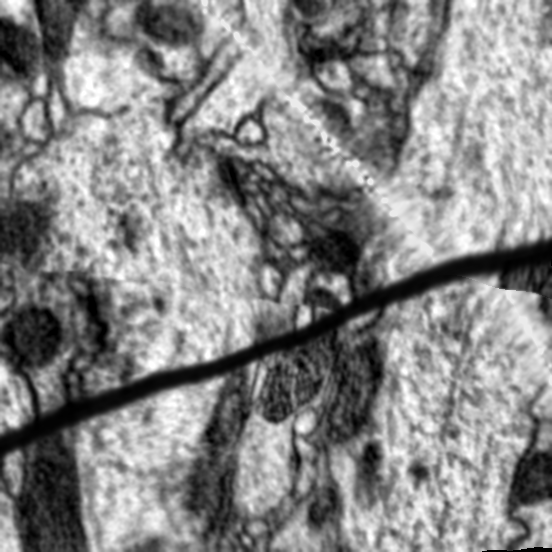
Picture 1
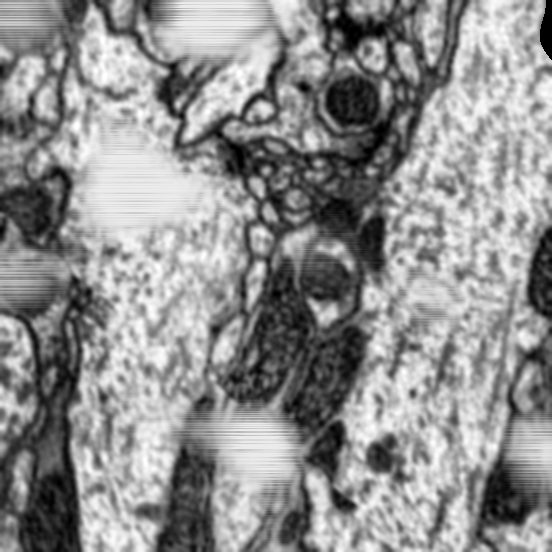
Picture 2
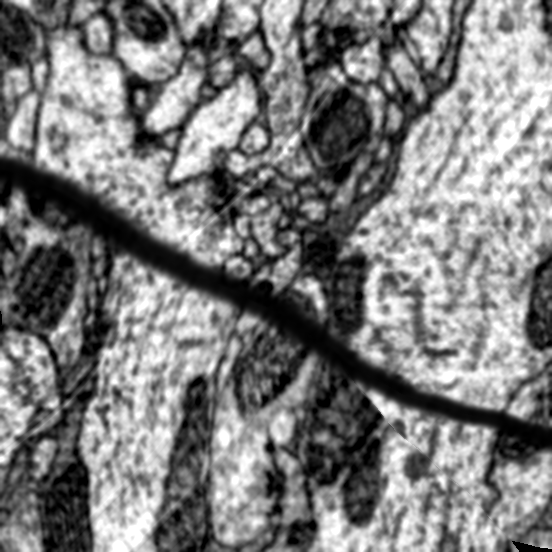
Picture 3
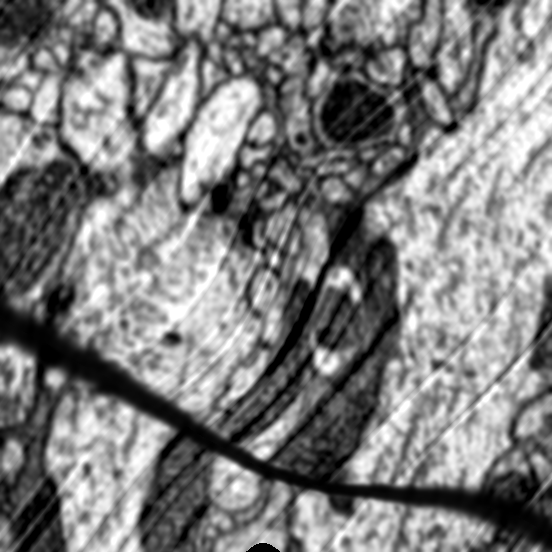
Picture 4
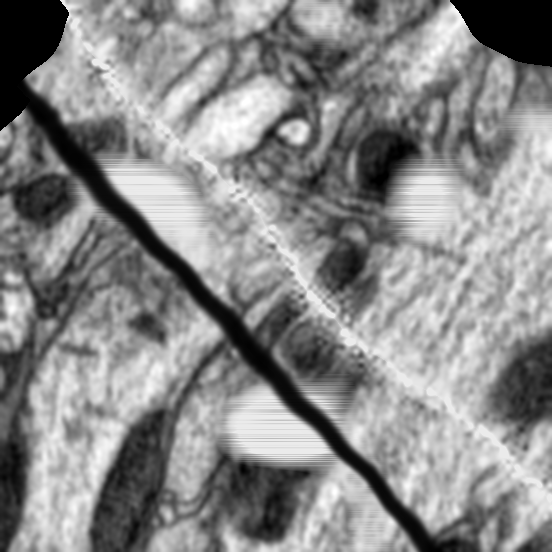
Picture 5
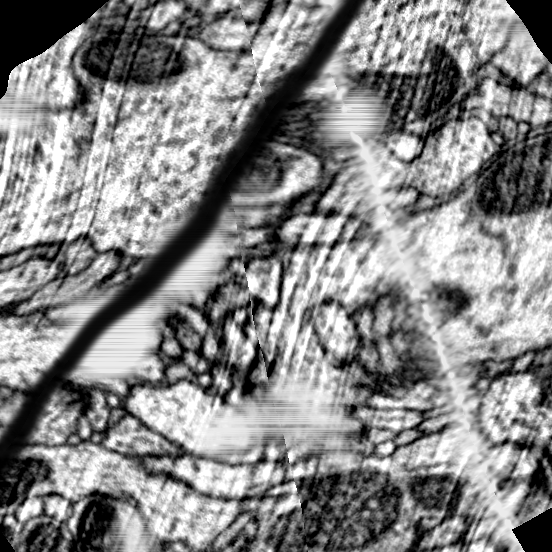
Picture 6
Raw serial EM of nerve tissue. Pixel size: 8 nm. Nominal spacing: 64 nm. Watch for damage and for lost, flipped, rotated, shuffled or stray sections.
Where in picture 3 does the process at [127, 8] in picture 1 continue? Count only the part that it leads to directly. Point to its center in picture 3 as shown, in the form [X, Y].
[97, 32]

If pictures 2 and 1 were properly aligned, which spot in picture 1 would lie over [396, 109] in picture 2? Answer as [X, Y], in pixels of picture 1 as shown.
[374, 125]

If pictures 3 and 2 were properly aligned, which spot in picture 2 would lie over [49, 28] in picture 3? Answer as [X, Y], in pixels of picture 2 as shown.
[70, 15]

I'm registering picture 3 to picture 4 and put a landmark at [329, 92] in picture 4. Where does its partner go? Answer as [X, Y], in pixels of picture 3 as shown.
[313, 109]

